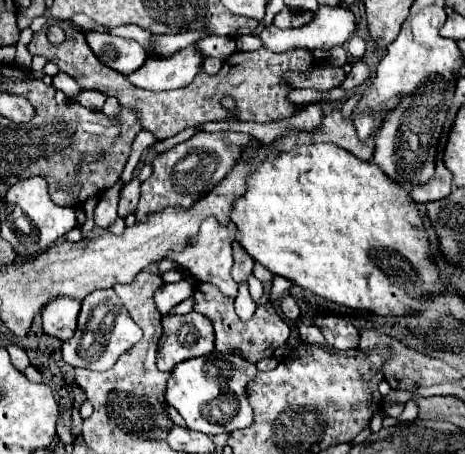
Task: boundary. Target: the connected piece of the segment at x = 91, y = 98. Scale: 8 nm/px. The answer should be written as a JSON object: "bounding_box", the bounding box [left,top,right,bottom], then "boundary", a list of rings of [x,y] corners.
{"bounding_box":[75,91,105,109],"boundary":[[[83,91],[79,97],[75,97],[75,101],[77,103],[81,103],[83,107],[87,107],[87,109],[101,109],[103,107],[103,103],[105,103],[105,95],[103,93],[99,93],[99,91]]]}

